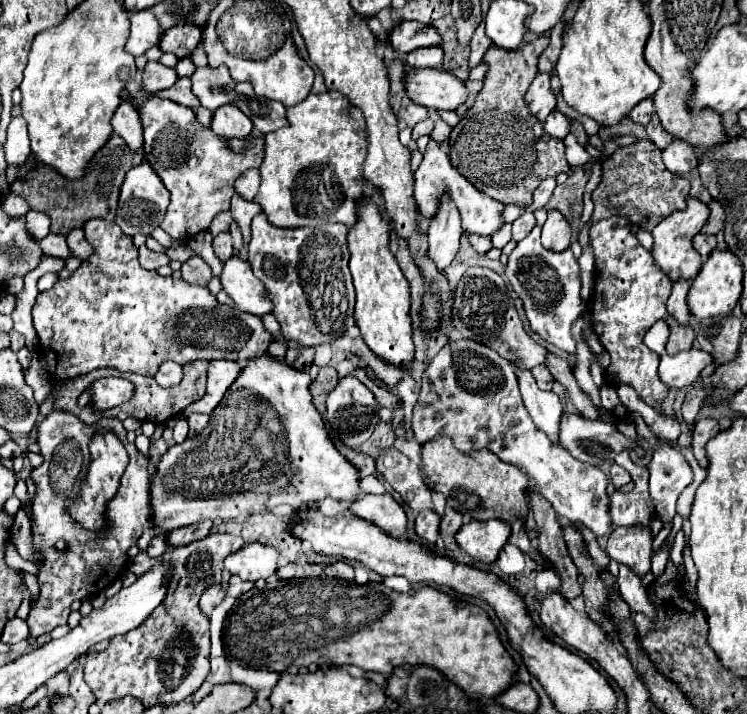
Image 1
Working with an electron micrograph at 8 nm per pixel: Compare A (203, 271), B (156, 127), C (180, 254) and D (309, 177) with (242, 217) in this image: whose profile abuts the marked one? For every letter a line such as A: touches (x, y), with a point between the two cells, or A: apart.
A: apart
B: touches (230, 202)
C: apart
D: touches (258, 204)

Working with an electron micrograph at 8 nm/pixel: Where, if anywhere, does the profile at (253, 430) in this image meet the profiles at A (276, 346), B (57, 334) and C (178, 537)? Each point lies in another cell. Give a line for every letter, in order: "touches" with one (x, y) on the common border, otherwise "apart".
A: touches (275, 358)
B: touches (254, 358)
C: touches (190, 524)

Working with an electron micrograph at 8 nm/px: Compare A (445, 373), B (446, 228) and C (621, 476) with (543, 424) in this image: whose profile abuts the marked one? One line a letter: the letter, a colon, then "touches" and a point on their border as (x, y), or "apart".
A: touches (528, 412)
B: apart
C: apart

